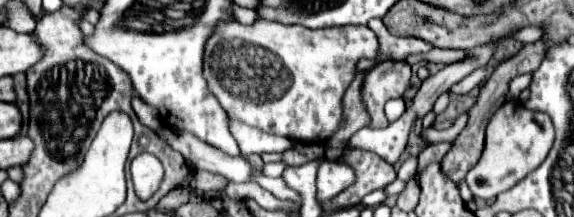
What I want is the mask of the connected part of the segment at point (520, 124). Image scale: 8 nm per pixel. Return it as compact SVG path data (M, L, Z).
M518 100L502 104L488 122L486 148L480 162L466 174L466 184L476 198L494 200L500 192L514 188L548 156L554 142L552 120L544 112L532 112Z

